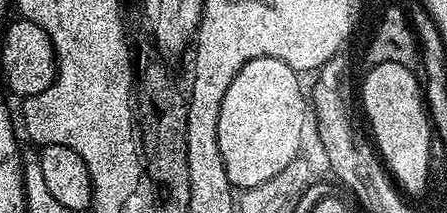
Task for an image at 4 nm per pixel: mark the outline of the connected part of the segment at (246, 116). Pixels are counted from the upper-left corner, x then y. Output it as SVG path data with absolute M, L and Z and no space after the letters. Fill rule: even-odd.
M270 56L249 60L229 84L225 98L221 100L221 110L217 120L217 144L221 148L221 160L225 164L227 178L232 187L240 191L252 190L255 186L273 180L290 162L300 157L299 145L303 142L305 129L305 86L299 83L300 75L289 64Z

